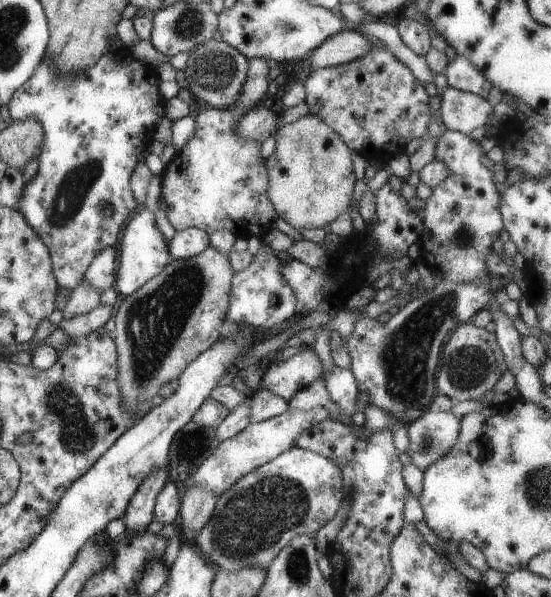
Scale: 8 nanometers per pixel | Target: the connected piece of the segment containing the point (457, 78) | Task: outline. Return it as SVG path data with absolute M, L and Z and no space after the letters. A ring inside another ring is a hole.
M456 53L443 72L448 79L448 86L461 91L474 93L480 97L487 97L492 89L488 77L484 77L480 69L476 69L476 65L472 65L468 55L460 55Z

